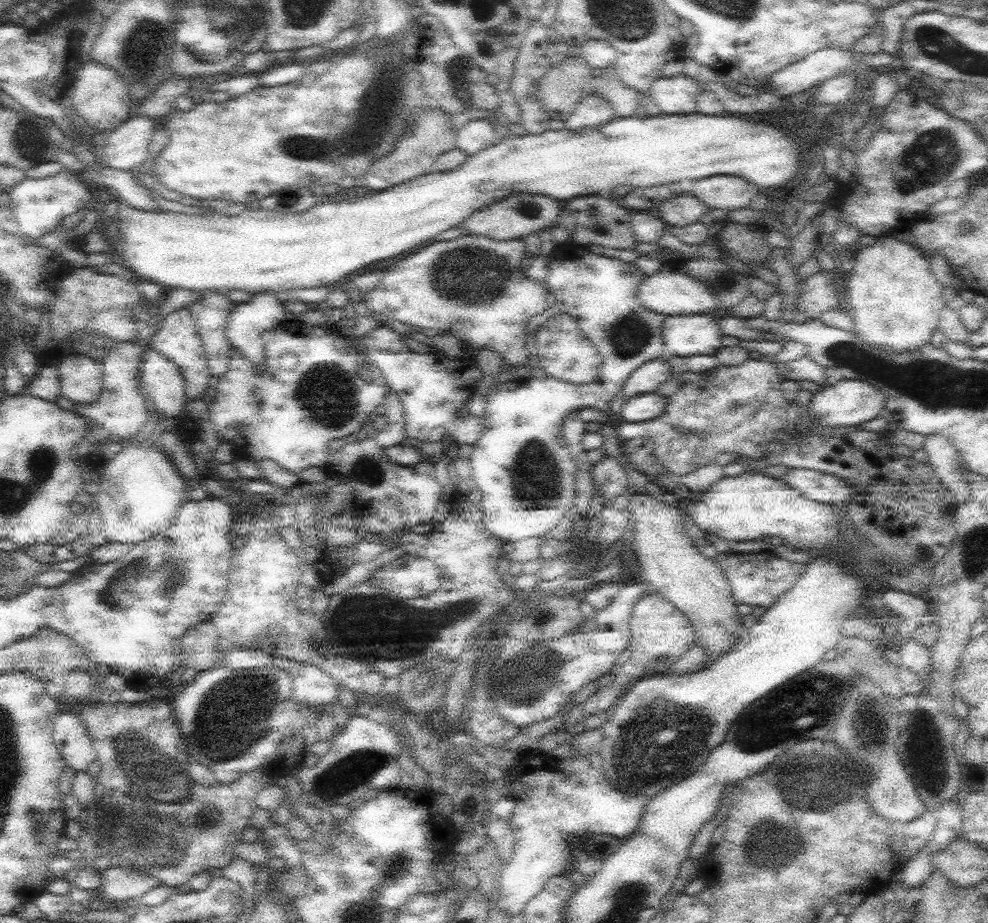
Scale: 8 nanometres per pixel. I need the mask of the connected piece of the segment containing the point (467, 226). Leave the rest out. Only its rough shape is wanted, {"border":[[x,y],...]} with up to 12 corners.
{"border":[[513,192],[455,230],[510,240],[554,228],[565,203]]}

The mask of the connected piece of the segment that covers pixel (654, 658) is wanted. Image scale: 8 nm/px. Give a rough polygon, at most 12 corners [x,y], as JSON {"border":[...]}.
{"border":[[656,591],[633,608],[630,658],[582,705],[610,712],[640,679],[672,673],[698,642],[690,619]]}

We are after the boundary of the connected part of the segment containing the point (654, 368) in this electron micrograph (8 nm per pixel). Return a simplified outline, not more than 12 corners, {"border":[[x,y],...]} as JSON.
{"border":[[660,356],[637,368],[621,392],[624,404],[675,376]]}

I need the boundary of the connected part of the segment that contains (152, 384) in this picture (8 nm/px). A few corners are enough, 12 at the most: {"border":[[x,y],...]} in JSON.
{"border":[[147,347],[141,390],[164,417],[185,413],[176,363]]}

